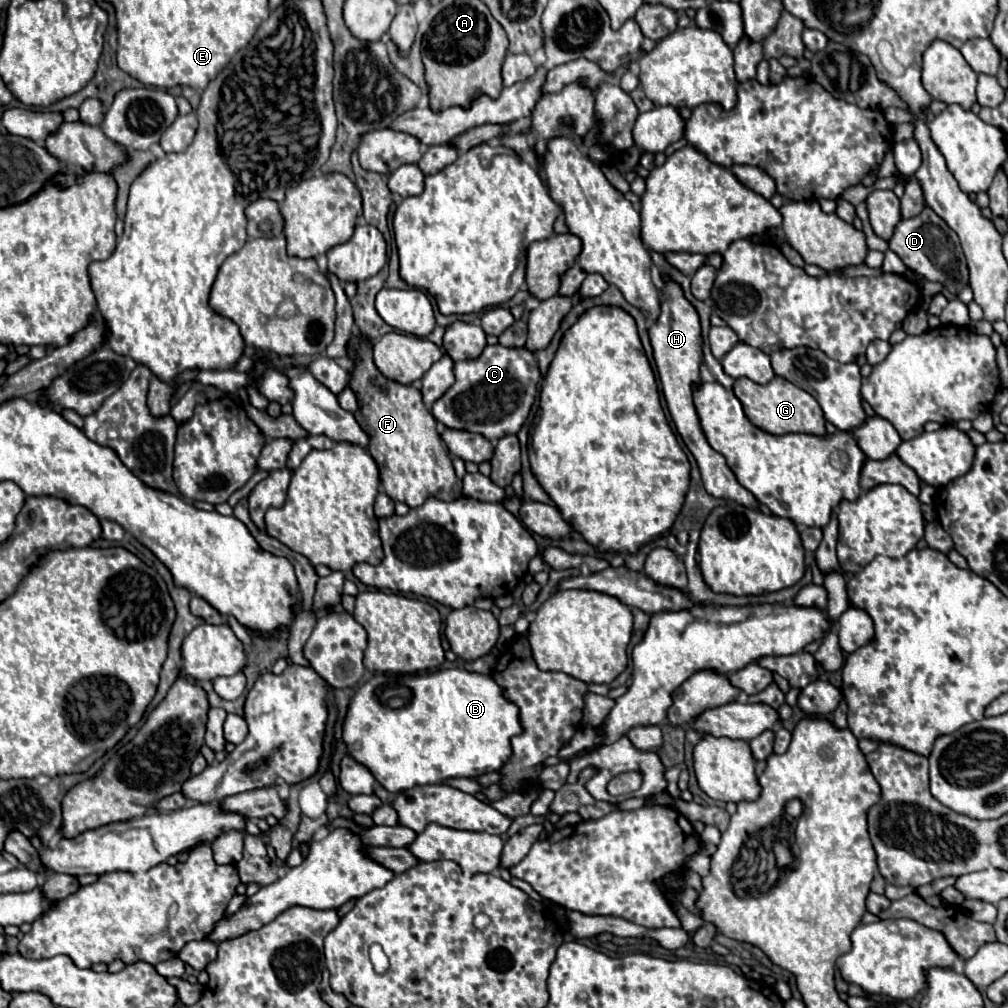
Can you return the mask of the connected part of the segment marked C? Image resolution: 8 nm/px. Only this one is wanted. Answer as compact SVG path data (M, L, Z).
M488 345L478 359L458 361L454 373L456 383L432 405L436 421L444 423L448 429L480 433L492 443L520 431L538 393L540 371L532 351L526 347L508 349L502 345Z

